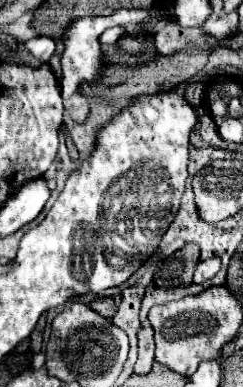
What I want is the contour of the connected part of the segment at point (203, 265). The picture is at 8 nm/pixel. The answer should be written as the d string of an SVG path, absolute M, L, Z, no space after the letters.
M208 258L198 262L194 272L194 284L204 284L204 280L212 278L220 270L220 258Z

